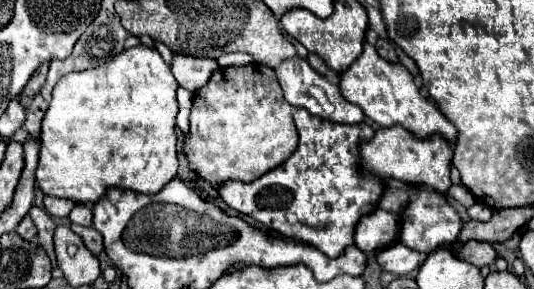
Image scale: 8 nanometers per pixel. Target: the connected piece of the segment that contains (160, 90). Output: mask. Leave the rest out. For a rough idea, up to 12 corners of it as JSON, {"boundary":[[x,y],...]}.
{"boundary":[[143,44],[65,74],[41,192],[95,202],[177,174],[177,88]]}

